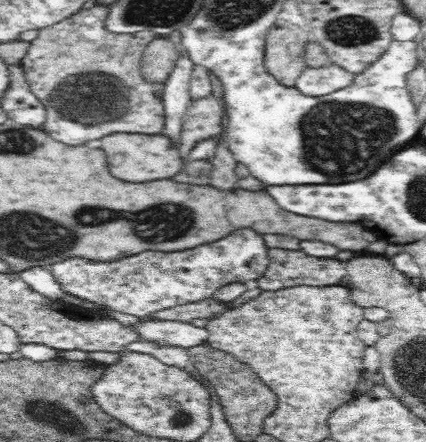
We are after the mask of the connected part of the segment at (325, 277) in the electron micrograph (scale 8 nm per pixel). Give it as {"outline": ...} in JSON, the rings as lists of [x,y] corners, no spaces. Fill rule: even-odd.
{"outline":[[[268,249],[266,273],[256,279],[255,285],[264,291],[280,290],[306,285],[323,287],[338,284],[347,275],[340,261],[306,256],[300,251]]]}

